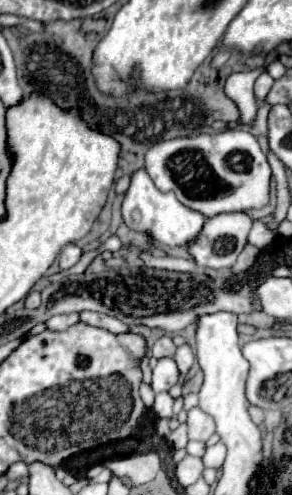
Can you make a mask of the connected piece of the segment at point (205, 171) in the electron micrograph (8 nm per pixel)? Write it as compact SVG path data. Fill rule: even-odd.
M245 128L153 144L145 154L145 170L159 190L175 192L181 204L207 218L225 212L259 210L269 202L273 172L259 140Z

